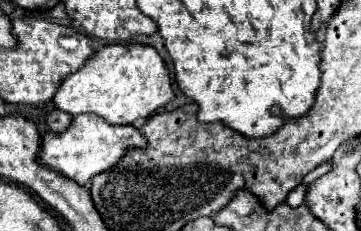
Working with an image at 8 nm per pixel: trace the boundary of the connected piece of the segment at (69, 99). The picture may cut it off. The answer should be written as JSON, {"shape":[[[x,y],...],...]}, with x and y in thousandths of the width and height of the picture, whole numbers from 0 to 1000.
{"shape":[[[305,190],[266,216],[222,303],[172,346],[144,450],[199,502],[249,485],[305,537],[366,537],[382,511],[410,511],[476,424],[471,312],[421,199]]]}

